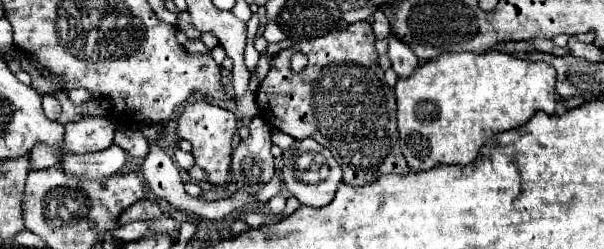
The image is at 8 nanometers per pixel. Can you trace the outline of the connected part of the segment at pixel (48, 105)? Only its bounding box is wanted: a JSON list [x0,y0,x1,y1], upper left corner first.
[43,95,61,121]

